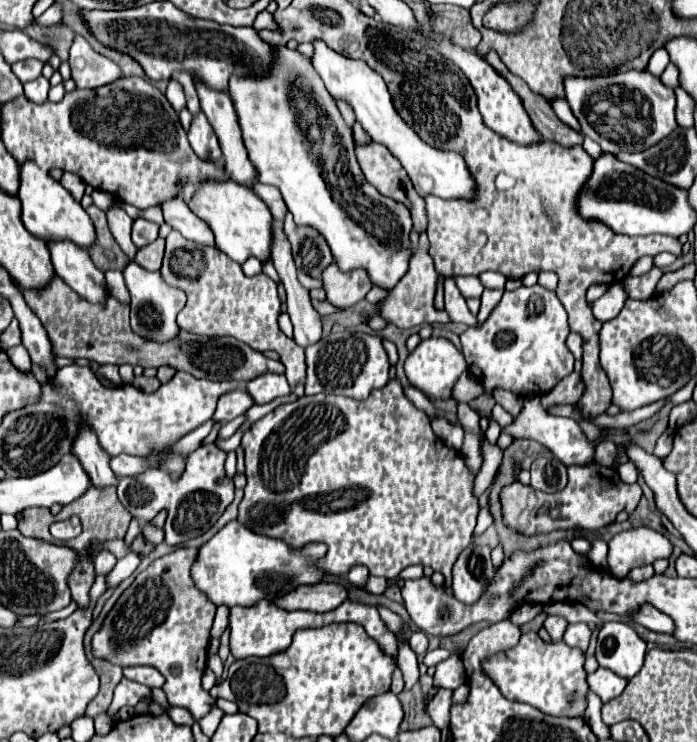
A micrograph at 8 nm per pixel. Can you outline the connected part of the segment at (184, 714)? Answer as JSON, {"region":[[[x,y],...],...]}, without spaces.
{"region":[[[170,708],[168,710],[168,716],[176,722],[176,724],[188,724],[188,726],[192,726],[194,724],[194,720],[192,720],[192,716],[190,716],[190,712],[186,710],[186,708]]]}

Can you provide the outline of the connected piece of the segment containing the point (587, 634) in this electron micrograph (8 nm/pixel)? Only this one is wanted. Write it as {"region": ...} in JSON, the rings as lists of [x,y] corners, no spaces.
{"region":[[[570,624],[566,628],[566,634],[564,634],[564,642],[568,646],[582,648],[584,652],[586,652],[586,648],[590,644],[590,638],[592,638],[592,630],[588,628],[588,624]]]}

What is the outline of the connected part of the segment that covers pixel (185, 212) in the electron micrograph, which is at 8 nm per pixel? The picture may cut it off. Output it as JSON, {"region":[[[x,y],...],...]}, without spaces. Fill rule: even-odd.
{"region":[[[180,197],[165,201],[162,204],[162,210],[164,210],[165,222],[180,232],[184,238],[188,238],[196,244],[202,244],[202,246],[216,248],[216,242],[212,240],[212,230],[208,228],[208,224],[204,224],[204,220],[200,220],[196,214],[192,214]]]}

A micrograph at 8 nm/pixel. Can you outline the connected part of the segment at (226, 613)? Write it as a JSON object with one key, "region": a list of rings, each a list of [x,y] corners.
{"region":[[[225,605],[218,606],[216,610],[216,618],[212,622],[212,638],[220,638],[222,632],[228,628],[229,625],[230,608]]]}

